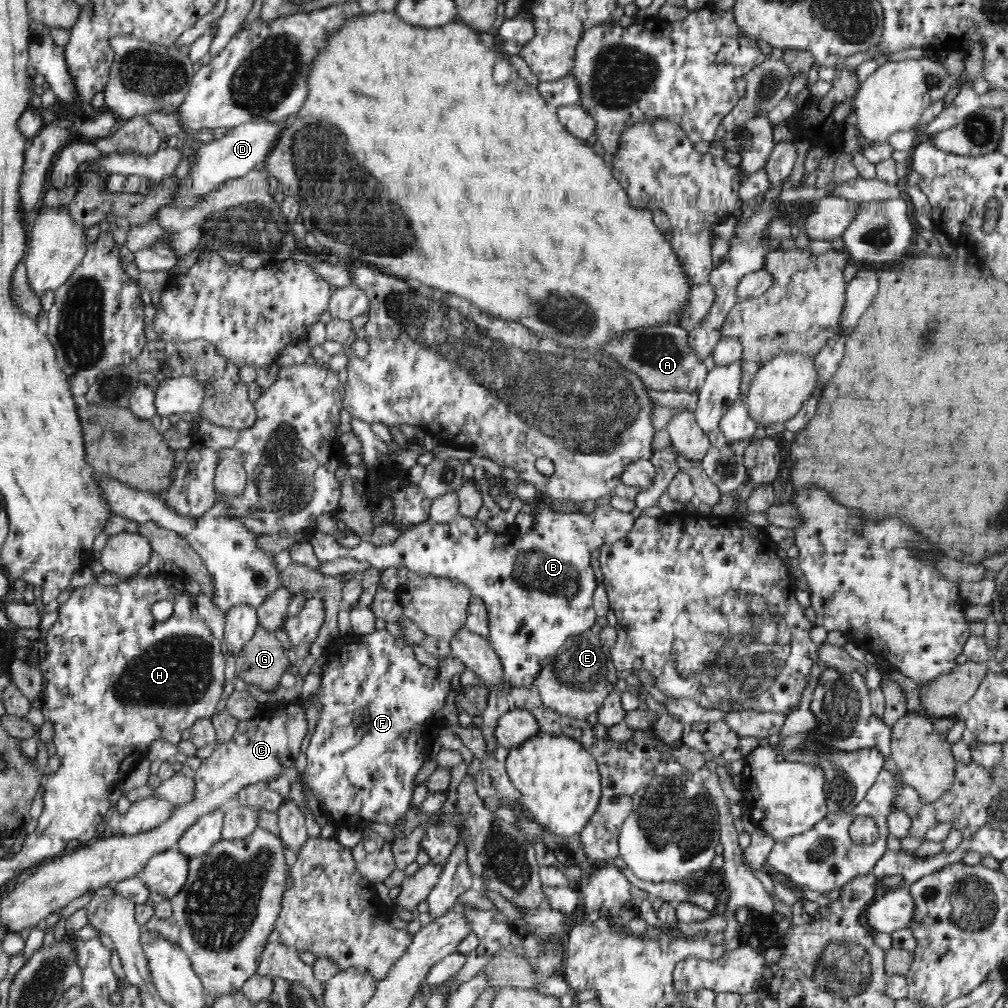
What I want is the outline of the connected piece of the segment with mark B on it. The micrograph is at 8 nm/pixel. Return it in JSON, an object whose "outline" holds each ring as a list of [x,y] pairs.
{"outline":[[[539,496],[534,503],[536,505],[535,508],[537,509],[537,513],[534,514],[534,526],[532,530],[523,535],[519,534],[514,539],[504,538],[502,535],[499,535],[493,529],[489,528],[487,523],[481,522],[476,517],[467,518],[462,515],[459,515],[455,520],[452,520],[447,524],[439,524],[429,519],[426,523],[420,524],[415,528],[407,529],[406,531],[402,530],[400,536],[398,536],[395,542],[382,547],[376,547],[368,541],[364,542],[360,540],[360,543],[357,546],[354,546],[354,548],[348,548],[349,546],[347,545],[338,544],[335,540],[336,536],[330,536],[330,534],[320,532],[317,533],[315,541],[319,557],[319,565],[327,564],[328,562],[335,562],[339,559],[352,558],[356,560],[368,560],[373,565],[374,569],[378,569],[382,572],[388,568],[404,566],[405,568],[408,568],[410,572],[424,573],[426,575],[431,575],[432,577],[446,577],[466,583],[466,585],[470,587],[472,594],[480,597],[484,601],[486,609],[488,609],[491,633],[489,643],[492,645],[494,651],[498,653],[504,673],[507,674],[512,686],[534,690],[536,689],[536,680],[538,680],[538,678],[540,678],[540,674],[542,674],[543,663],[553,654],[558,653],[562,646],[568,642],[568,639],[572,639],[572,636],[583,635],[584,633],[590,631],[590,628],[597,623],[596,619],[598,616],[596,616],[596,610],[594,610],[594,604],[592,602],[594,602],[594,591],[599,583],[596,581],[596,577],[594,577],[595,572],[591,567],[592,551],[600,549],[600,546],[612,545],[613,543],[618,542],[620,538],[624,538],[624,536],[632,530],[633,525],[635,524],[634,516],[632,516],[632,514],[627,512],[627,510],[623,512],[615,510],[610,504],[602,507],[596,506],[592,514],[586,514],[582,512],[554,512],[554,510],[552,510],[552,506],[550,505],[550,501],[546,500],[545,497]]]}

